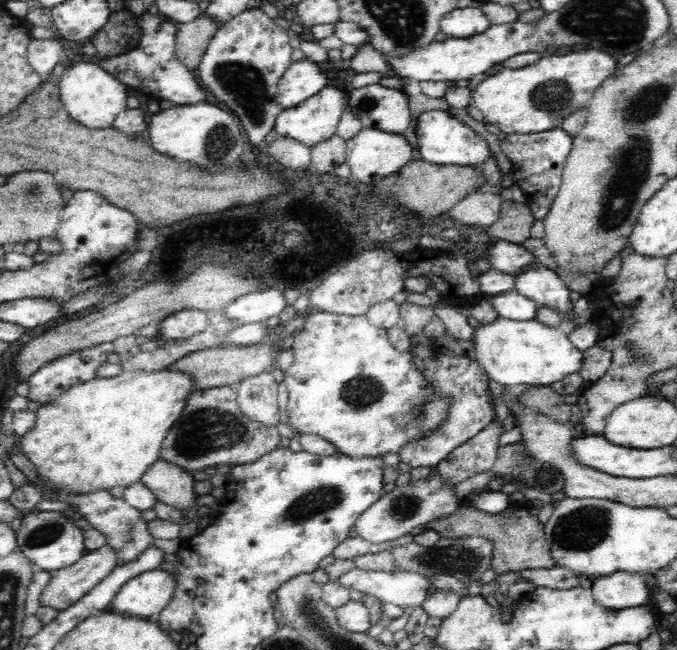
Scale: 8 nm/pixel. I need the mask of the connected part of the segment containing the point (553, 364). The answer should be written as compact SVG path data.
M499 317L490 324L480 323L474 329L472 342L475 358L486 374L504 386L530 384L532 387L548 387L548 384L564 380L570 374L578 374L584 366L584 353L572 345L568 335L536 319L522 321Z

